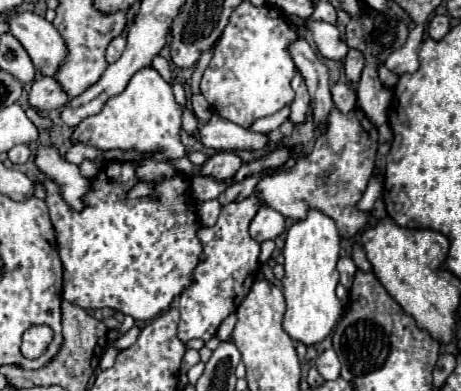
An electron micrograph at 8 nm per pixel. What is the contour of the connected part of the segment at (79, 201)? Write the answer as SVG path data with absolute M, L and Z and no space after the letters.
M53 144L35 146L35 166L45 174L47 180L55 182L61 198L73 212L85 210L85 194L89 192L89 180L79 174L79 166L67 162Z

